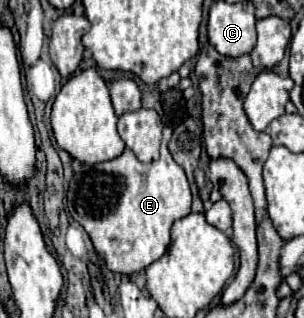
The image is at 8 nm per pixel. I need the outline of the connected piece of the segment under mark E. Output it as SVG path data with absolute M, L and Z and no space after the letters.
M167 141L161 145L161 157L151 163L141 163L131 149L125 149L119 157L95 165L81 165L79 173L69 183L67 209L71 217L87 231L95 251L105 259L113 273L137 273L157 261L169 247L171 225L191 213L191 191L185 171L175 163L167 149Z

